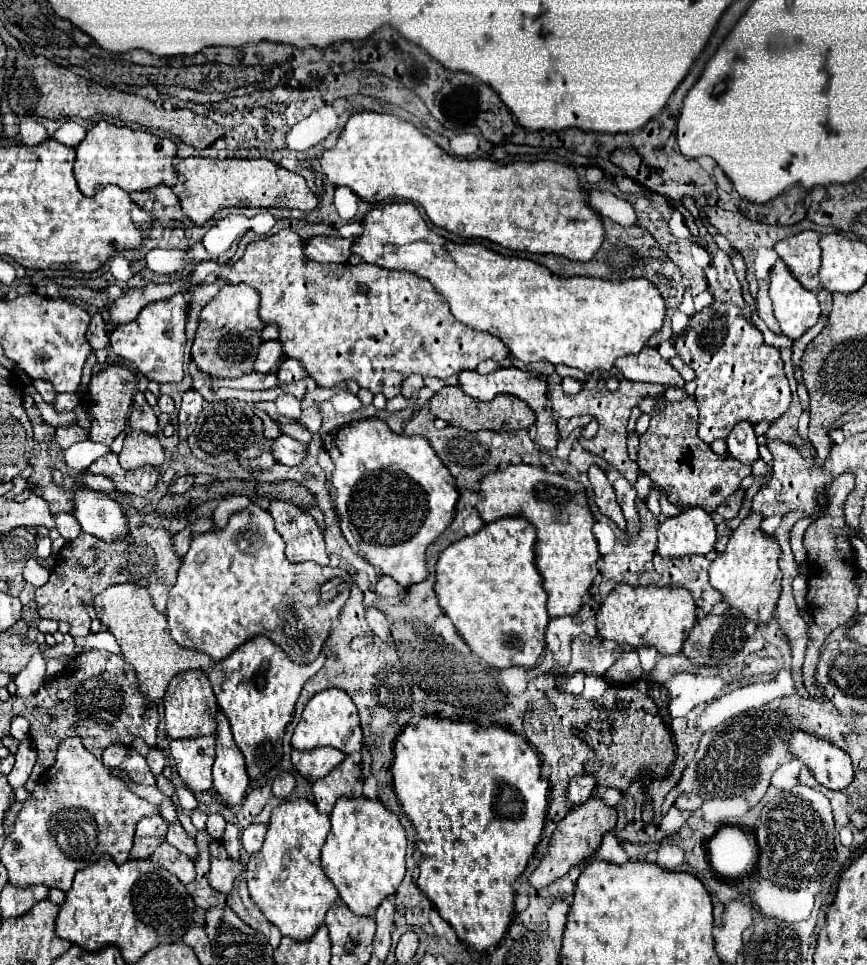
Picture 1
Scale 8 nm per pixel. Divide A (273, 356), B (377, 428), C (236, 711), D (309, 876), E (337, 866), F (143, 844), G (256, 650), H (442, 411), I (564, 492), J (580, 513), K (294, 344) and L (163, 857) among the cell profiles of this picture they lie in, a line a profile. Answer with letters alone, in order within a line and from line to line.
A
B
C G
D
E
F
H
I J
K
L

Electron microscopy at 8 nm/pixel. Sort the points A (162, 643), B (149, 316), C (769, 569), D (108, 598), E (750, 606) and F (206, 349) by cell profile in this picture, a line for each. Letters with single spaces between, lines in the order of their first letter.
A D
B
C E
F

